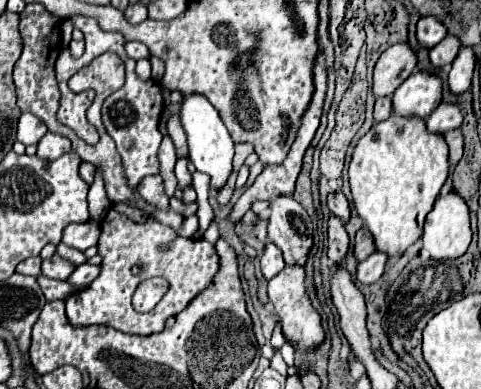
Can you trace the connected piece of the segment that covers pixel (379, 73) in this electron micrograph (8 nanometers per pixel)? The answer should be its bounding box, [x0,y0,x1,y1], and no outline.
[372,44,416,98]

